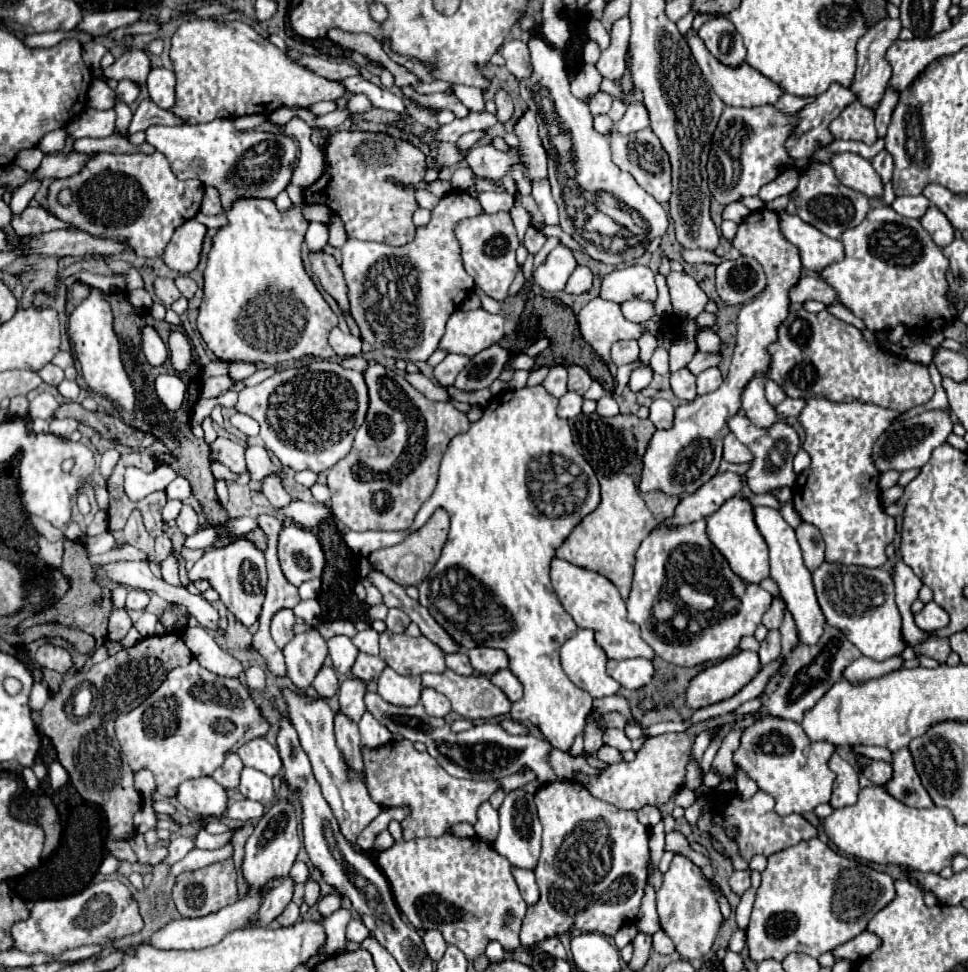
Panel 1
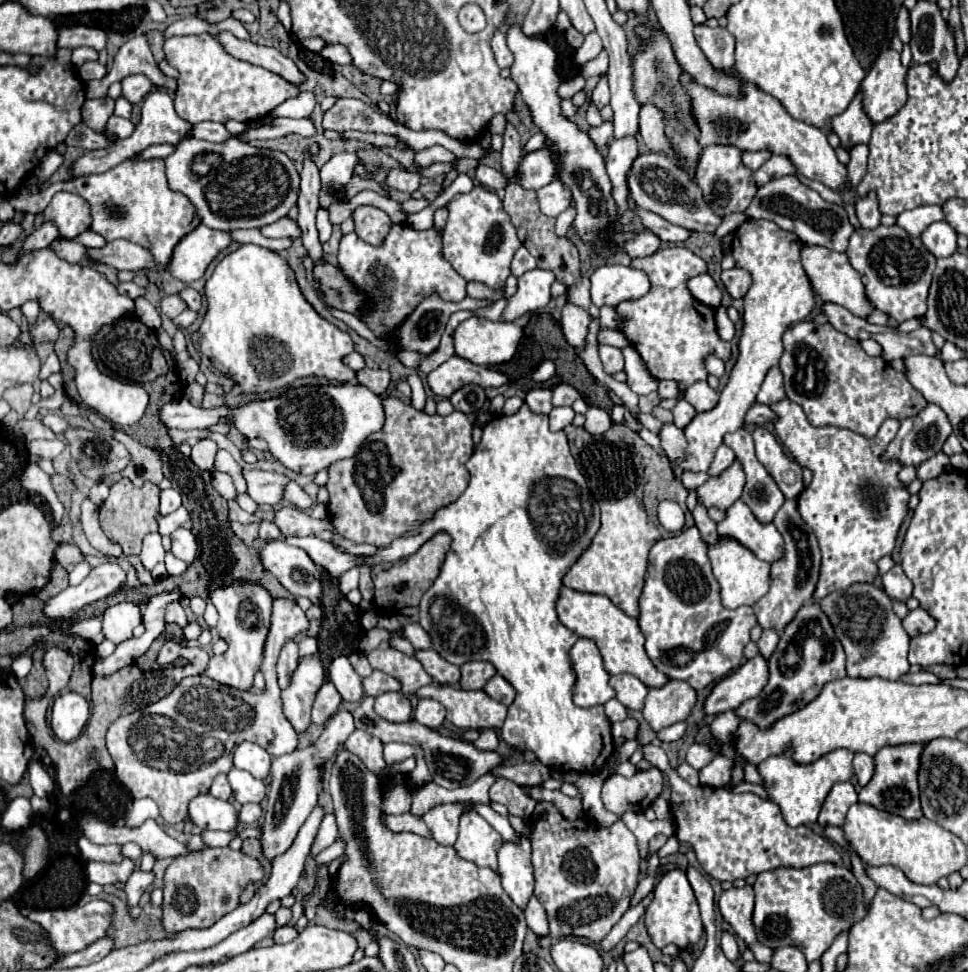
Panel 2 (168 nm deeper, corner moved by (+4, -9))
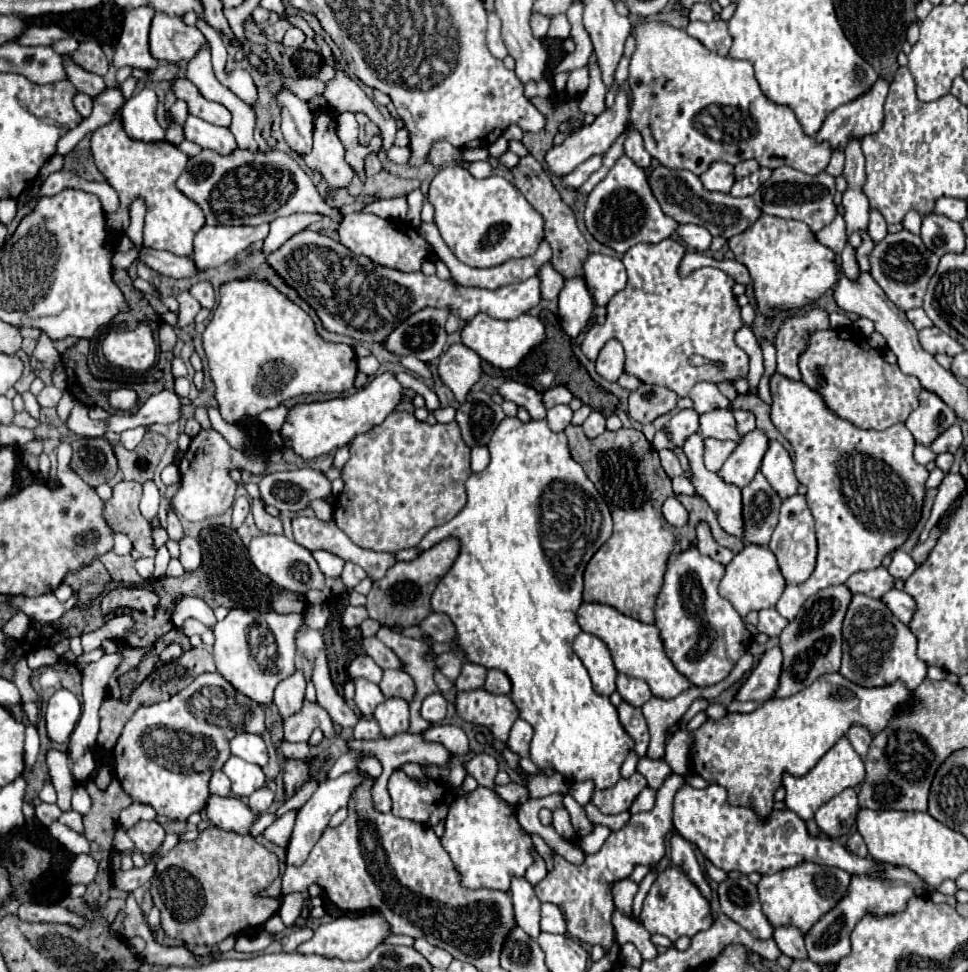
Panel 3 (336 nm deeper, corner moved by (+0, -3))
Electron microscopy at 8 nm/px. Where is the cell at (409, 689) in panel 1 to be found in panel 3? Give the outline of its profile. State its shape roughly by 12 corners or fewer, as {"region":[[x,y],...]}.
{"region":[[385,699],[373,713],[381,737],[409,731],[409,703]]}

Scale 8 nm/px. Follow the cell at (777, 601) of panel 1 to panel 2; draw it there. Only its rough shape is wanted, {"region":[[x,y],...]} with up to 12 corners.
{"region":[[795,499],[773,523],[785,539],[771,589],[753,605],[783,633],[813,599],[821,551]]}

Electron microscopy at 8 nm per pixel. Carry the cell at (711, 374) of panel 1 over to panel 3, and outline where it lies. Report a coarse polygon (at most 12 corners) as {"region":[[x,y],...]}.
{"region":[[697,383],[689,395],[697,413],[727,409],[729,401],[713,383]]}

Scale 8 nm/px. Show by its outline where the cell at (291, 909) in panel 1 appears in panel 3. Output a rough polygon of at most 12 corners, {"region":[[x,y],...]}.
{"region":[[309,927],[293,929],[281,939],[283,951],[293,953],[313,937]]}

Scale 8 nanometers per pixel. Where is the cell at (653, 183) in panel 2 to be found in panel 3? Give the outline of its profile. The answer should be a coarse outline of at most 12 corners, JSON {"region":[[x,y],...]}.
{"region":[[651,169],[677,223],[731,239],[763,215],[751,197],[705,191],[691,171]]}

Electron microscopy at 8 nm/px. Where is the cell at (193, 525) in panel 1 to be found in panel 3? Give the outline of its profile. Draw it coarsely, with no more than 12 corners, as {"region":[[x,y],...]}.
{"region":[[183,537],[181,565],[185,571],[195,571],[201,565],[199,543]]}

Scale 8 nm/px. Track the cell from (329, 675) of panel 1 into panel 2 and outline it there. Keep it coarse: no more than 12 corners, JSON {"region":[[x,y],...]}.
{"region":[[331,681],[317,691],[313,723],[321,725],[333,717],[341,703],[339,691]]}

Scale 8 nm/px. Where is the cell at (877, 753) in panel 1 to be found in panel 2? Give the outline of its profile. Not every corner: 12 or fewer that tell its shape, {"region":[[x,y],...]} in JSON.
{"region":[[791,751],[759,763],[769,799],[791,827],[817,821],[851,751],[799,765]]}

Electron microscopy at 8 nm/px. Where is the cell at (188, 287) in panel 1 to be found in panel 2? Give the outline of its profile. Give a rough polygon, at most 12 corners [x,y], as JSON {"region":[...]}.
{"region":[[187,287],[179,297],[191,311],[199,311],[201,295]]}

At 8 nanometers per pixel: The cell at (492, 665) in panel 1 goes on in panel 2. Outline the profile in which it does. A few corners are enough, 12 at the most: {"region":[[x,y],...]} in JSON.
{"region":[[493,663],[461,665],[461,687],[483,689],[495,675]]}

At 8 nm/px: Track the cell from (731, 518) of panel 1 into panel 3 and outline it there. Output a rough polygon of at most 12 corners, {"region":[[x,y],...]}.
{"region":[[747,545],[719,593],[741,617],[779,601],[785,579],[769,547]]}

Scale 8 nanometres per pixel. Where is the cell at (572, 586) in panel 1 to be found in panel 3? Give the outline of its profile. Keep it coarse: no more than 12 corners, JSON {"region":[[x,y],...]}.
{"region":[[583,603],[577,621],[609,647],[619,673],[655,697],[691,687],[655,625]]}

